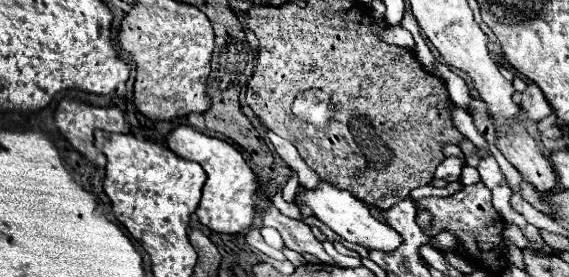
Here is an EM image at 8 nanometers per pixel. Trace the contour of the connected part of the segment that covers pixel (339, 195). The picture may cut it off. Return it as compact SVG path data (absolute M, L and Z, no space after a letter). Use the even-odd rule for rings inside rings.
M320 181L316 189L302 189L296 199L298 205L306 205L314 211L314 215L326 223L334 233L338 233L340 237L344 237L350 243L362 245L366 249L378 249L378 251L394 251L396 247L400 247L402 237L388 225L380 223L378 219L374 219L368 211L368 207L358 201L356 197L352 197L352 193L338 189L336 185L332 185L330 181Z

